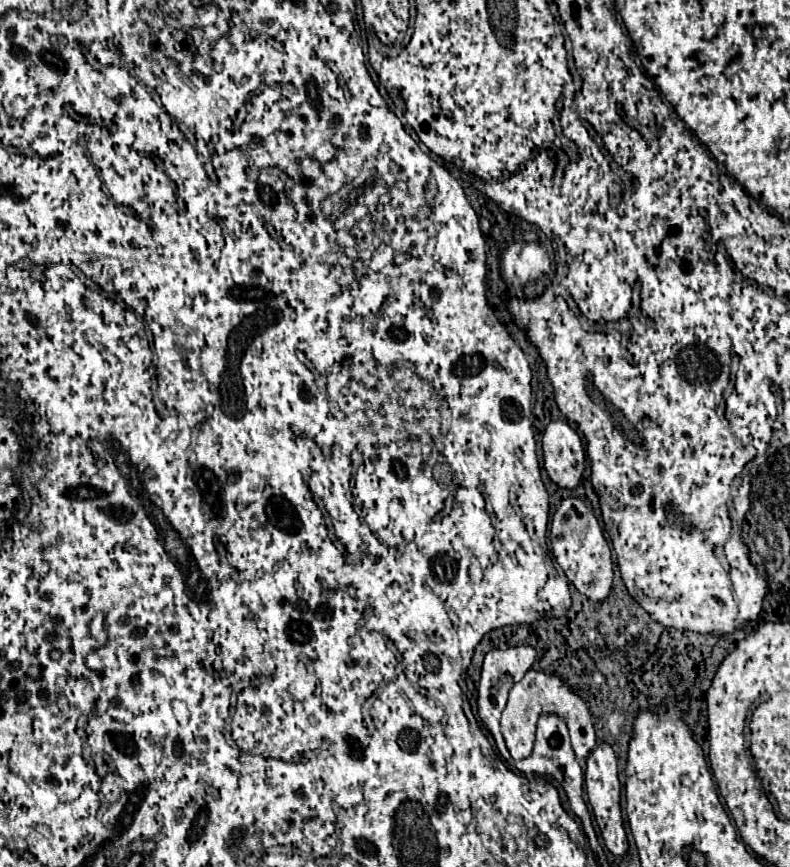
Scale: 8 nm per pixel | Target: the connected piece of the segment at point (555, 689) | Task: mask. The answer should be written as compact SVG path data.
M527 671L525 677L515 683L509 691L509 701L507 707L503 711L501 719L507 719L507 723L511 723L511 727L527 727L527 731L535 731L537 719L541 713L551 713L551 711L559 711L559 715L563 715L567 719L567 727L571 731L571 743L573 743L573 751L577 755L577 759L585 759L595 743L595 729L593 729L593 719L591 713L587 709L587 705L583 703L583 699L575 697L563 683L559 677L555 675L547 675L543 671Z

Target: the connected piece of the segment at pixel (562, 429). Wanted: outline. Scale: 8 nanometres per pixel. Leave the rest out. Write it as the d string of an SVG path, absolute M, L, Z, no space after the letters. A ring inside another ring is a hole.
M551 421L543 435L543 465L559 487L577 487L585 469L581 437L567 421Z

